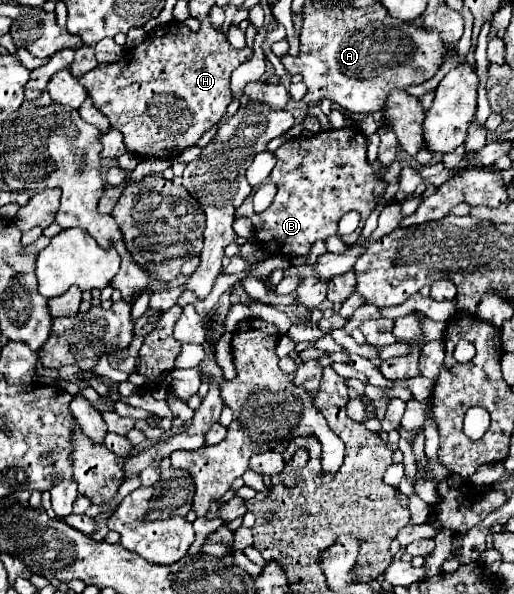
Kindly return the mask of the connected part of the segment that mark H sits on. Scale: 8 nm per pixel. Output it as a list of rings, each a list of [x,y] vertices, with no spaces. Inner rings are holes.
[[[206,17],[196,33],[184,25],[158,27],[148,39],[144,39],[144,43],[130,49],[124,59],[106,65],[98,63],[98,67],[80,77],[80,83],[94,99],[94,105],[108,117],[110,127],[124,135],[128,153],[134,153],[140,159],[174,159],[188,145],[194,145],[204,131],[208,131],[226,113],[226,107],[232,101],[230,75],[248,57],[252,57],[250,47],[234,49],[228,39],[214,29],[210,17]]]

